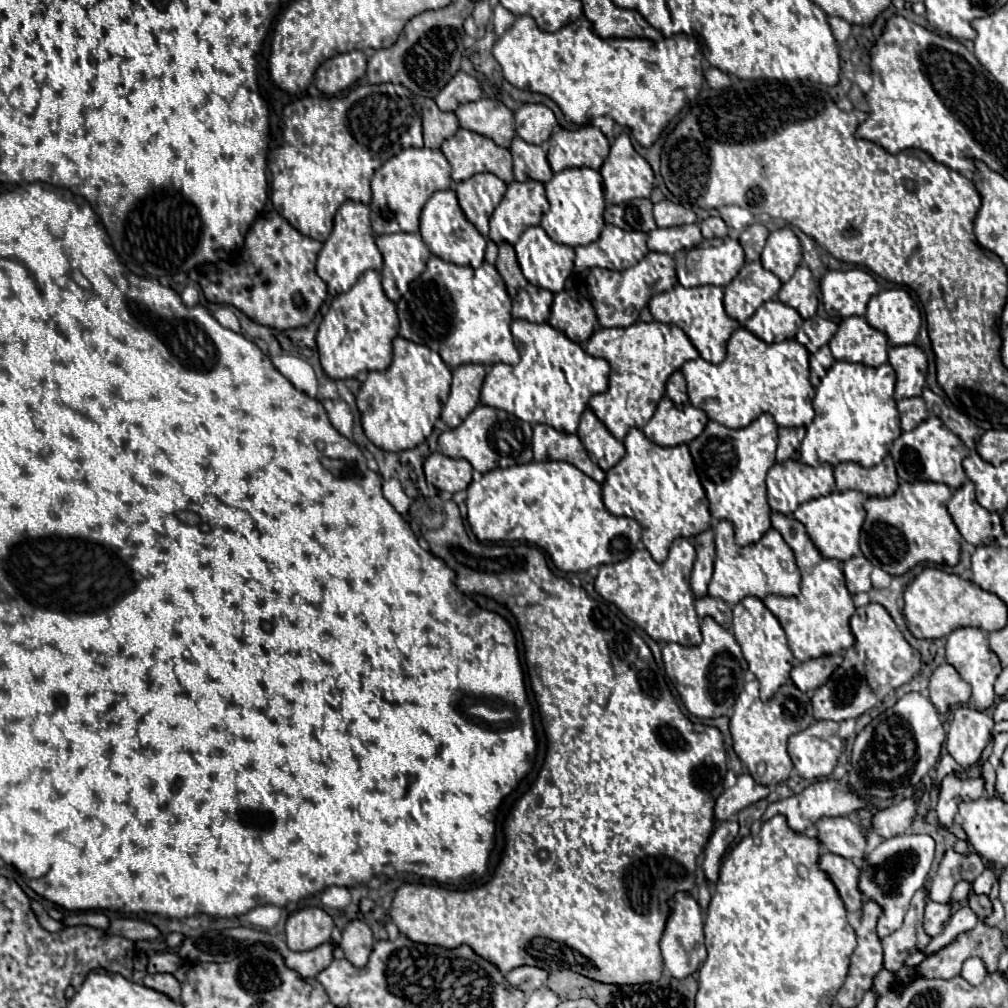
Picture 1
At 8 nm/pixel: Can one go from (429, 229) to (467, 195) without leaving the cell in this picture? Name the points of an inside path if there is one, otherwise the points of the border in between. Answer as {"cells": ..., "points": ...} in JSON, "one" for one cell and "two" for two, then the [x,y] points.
{"cells":"two","points":[[452,188],[456,192],[458,205],[460,205],[460,209],[462,209],[466,219],[488,239]]}

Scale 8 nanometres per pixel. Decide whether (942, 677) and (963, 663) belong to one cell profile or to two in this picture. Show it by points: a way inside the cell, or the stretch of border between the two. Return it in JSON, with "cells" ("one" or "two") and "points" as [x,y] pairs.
{"cells":"two","points":[[946,661],[958,671],[960,677],[966,683],[970,684],[970,705]]}

